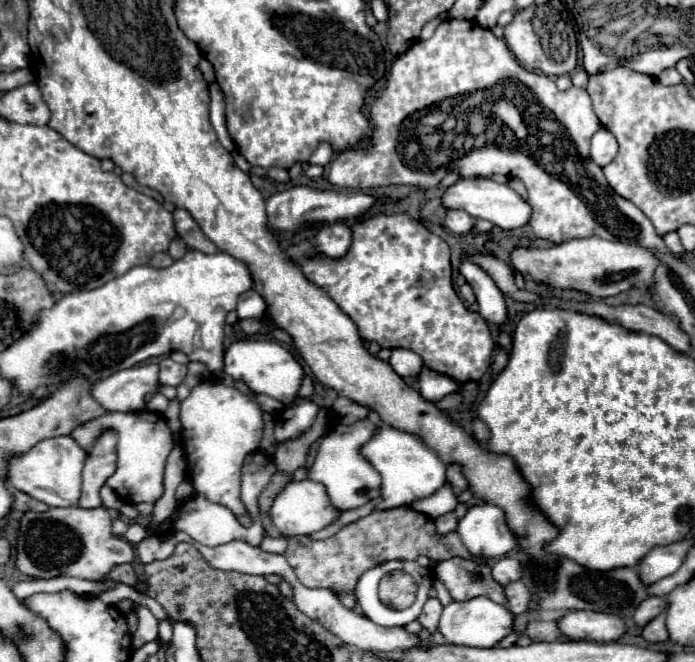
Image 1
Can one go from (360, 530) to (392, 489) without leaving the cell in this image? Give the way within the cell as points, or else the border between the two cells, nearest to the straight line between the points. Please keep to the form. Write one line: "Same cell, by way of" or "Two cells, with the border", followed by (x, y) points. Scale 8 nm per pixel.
Two cells, with the border (377, 509), (391, 510), (392, 508), (401, 508), (402, 506), (411, 507)

